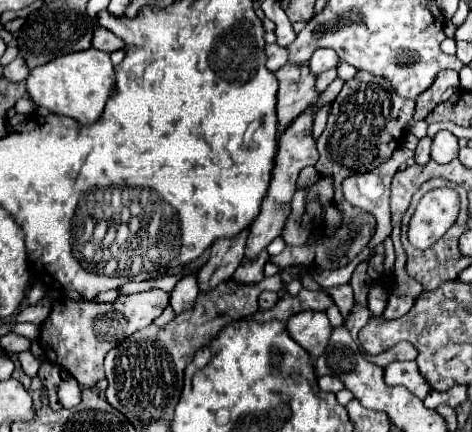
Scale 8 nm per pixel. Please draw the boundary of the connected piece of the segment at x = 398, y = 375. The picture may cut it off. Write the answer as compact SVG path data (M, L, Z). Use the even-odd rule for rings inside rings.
M396 361L390 363L386 369L386 383L388 385L404 385L410 393L414 393L418 399L424 399L430 393L430 383L420 373L416 361Z

